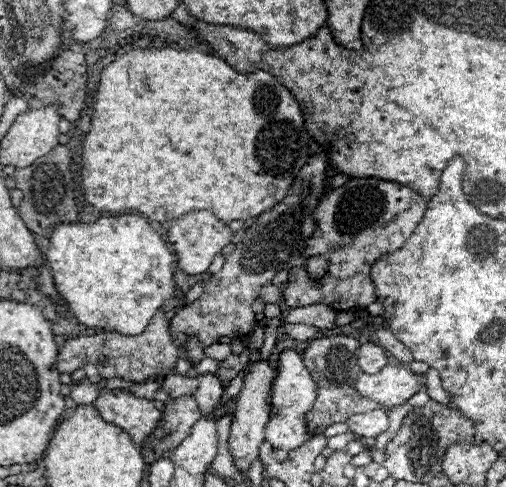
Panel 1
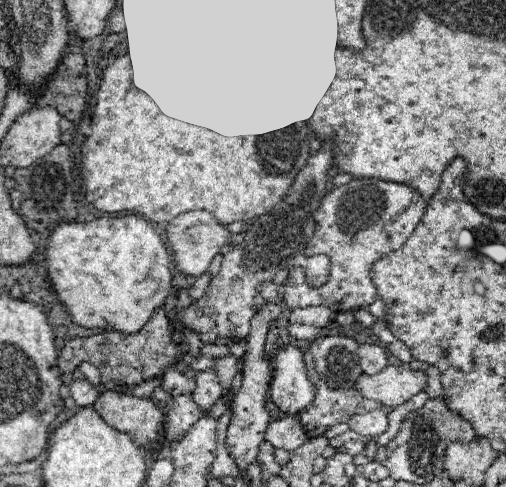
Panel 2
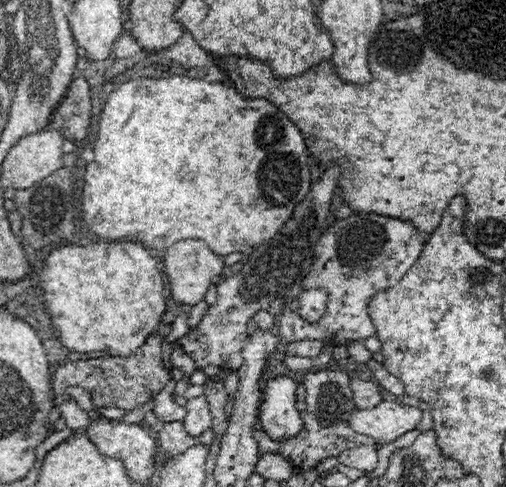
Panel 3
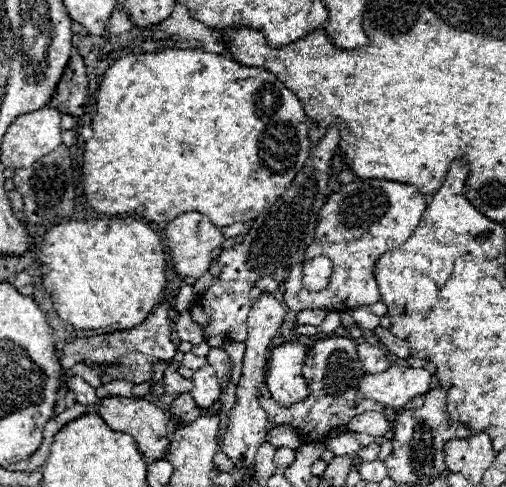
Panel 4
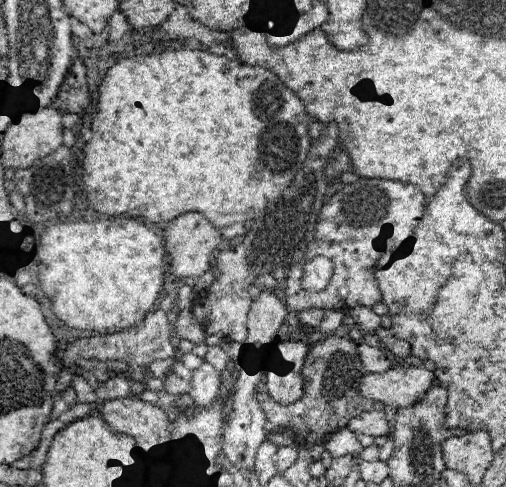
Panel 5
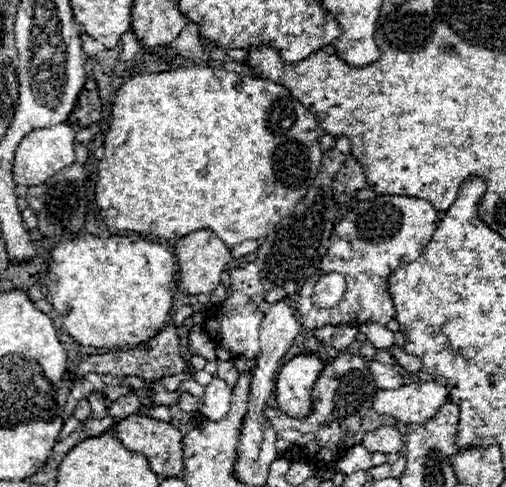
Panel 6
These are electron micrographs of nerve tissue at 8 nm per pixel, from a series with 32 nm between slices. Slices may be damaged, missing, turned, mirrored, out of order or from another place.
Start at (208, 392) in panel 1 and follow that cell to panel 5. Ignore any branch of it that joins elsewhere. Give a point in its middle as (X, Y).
(206, 383)

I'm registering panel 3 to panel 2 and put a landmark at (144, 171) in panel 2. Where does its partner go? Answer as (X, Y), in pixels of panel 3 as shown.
(144, 197)

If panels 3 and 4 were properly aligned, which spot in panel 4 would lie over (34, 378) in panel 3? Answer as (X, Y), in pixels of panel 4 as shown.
(41, 356)

